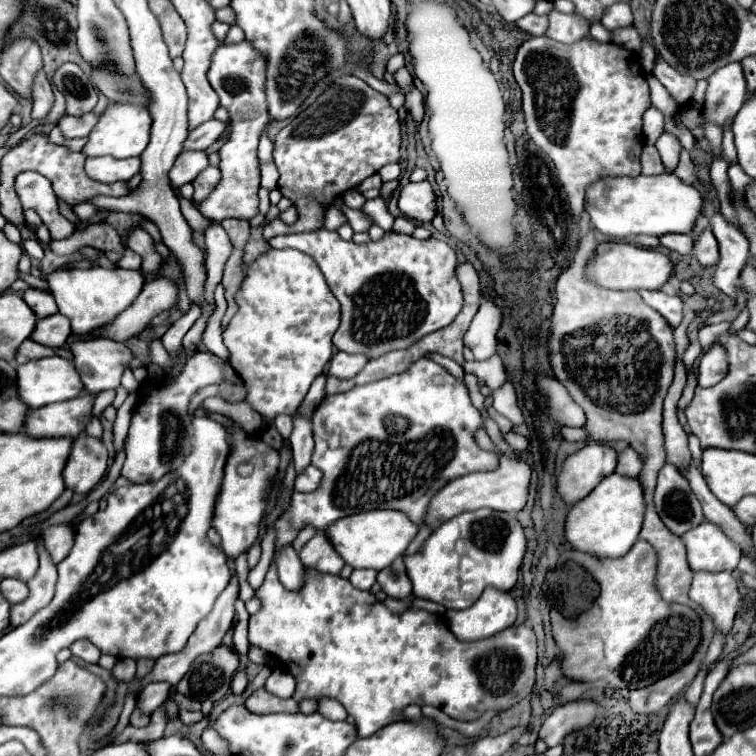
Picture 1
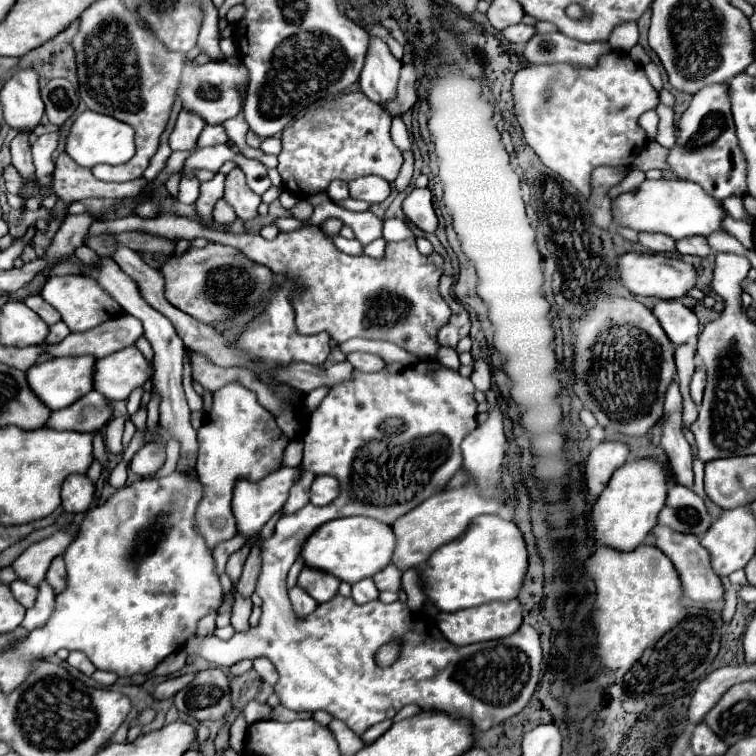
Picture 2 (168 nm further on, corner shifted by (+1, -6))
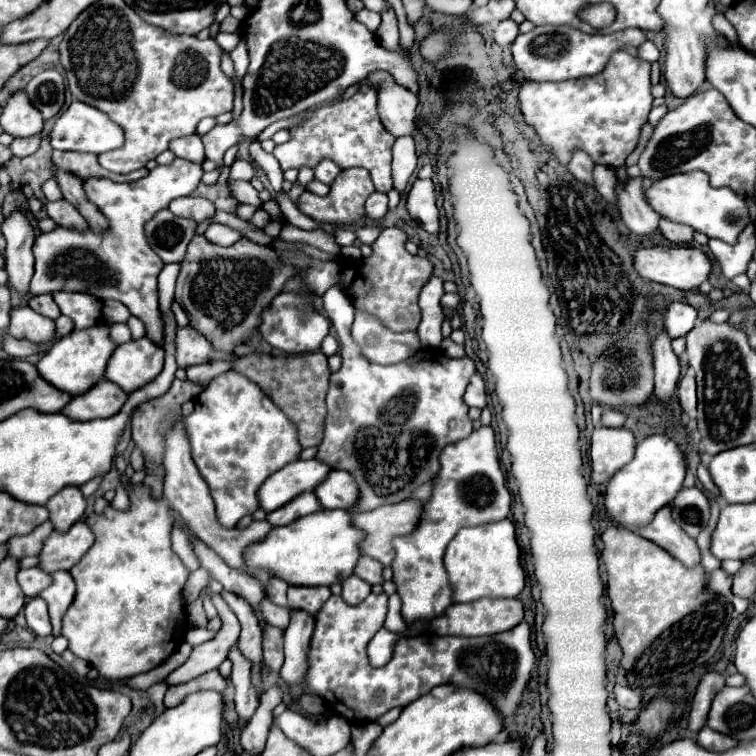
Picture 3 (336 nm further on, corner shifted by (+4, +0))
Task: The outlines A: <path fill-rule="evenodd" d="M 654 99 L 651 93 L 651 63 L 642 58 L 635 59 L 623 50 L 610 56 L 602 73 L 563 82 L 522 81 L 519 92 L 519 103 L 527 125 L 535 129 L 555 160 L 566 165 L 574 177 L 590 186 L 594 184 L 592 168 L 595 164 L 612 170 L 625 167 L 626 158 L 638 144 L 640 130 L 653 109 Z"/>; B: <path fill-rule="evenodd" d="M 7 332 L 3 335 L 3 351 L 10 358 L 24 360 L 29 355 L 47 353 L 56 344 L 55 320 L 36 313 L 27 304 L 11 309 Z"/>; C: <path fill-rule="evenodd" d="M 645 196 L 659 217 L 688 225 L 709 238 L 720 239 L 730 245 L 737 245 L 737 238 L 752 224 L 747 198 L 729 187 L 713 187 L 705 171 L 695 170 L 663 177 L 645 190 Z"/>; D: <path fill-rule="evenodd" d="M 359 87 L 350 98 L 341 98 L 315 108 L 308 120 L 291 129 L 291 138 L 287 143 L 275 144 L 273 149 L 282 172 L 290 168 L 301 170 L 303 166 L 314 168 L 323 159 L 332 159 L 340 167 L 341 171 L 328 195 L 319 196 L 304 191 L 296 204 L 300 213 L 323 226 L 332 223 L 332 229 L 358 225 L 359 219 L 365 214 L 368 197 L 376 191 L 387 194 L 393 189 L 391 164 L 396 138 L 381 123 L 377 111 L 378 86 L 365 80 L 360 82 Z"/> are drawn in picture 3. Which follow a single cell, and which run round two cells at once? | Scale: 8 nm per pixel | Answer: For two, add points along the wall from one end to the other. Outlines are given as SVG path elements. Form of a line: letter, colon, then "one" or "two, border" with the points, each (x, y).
A: two, border (595, 163), (583, 150), (576, 148), (571, 153), (567, 165)
B: two, border (7, 332), (15, 338), (27, 339), (34, 343), (47, 342), (54, 335)
C: one
D: two, border (341, 169), (351, 166), (362, 166), (369, 174), (376, 190)

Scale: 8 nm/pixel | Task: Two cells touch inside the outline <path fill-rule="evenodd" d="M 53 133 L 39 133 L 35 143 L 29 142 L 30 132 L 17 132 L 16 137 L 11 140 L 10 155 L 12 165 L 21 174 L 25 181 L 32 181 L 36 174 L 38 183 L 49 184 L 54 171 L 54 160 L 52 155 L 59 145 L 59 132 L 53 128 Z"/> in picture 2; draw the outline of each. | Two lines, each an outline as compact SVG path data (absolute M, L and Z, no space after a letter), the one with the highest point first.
M53 128L53 133L39 133L35 143L31 145L33 164L36 168L38 183L49 184L54 171L52 155L59 145L59 132Z
M17 132L16 137L11 140L10 155L12 165L21 174L25 181L32 181L32 176L36 174L36 168L33 164L31 143L29 142L30 132Z

